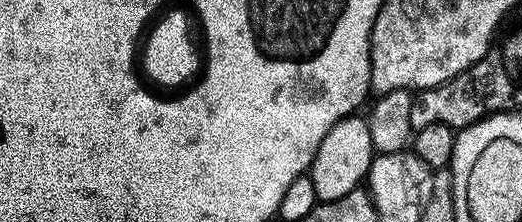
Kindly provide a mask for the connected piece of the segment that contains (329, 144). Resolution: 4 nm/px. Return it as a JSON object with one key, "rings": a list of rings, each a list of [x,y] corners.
{"rings":[[[368,118],[341,119],[339,125],[335,125],[335,129],[327,133],[327,137],[323,137],[323,145],[319,145],[315,161],[307,172],[309,179],[315,185],[318,204],[343,201],[347,193],[358,190],[368,180],[374,158]]]}

